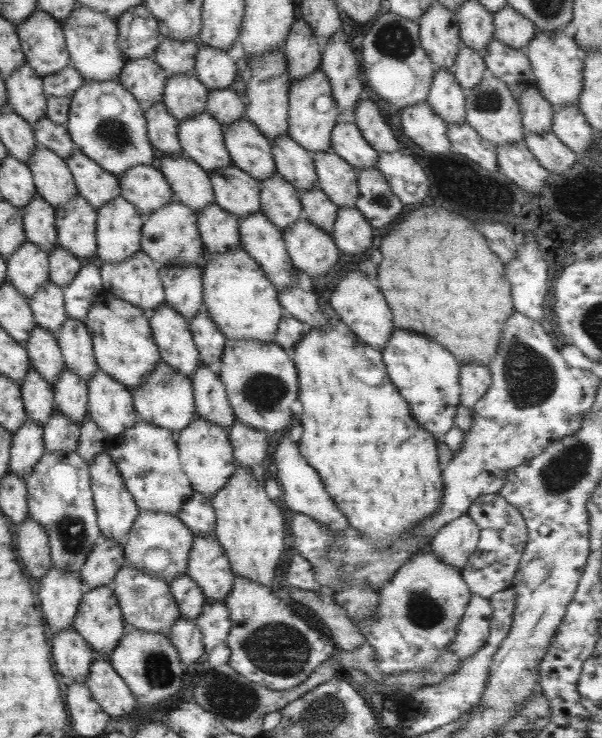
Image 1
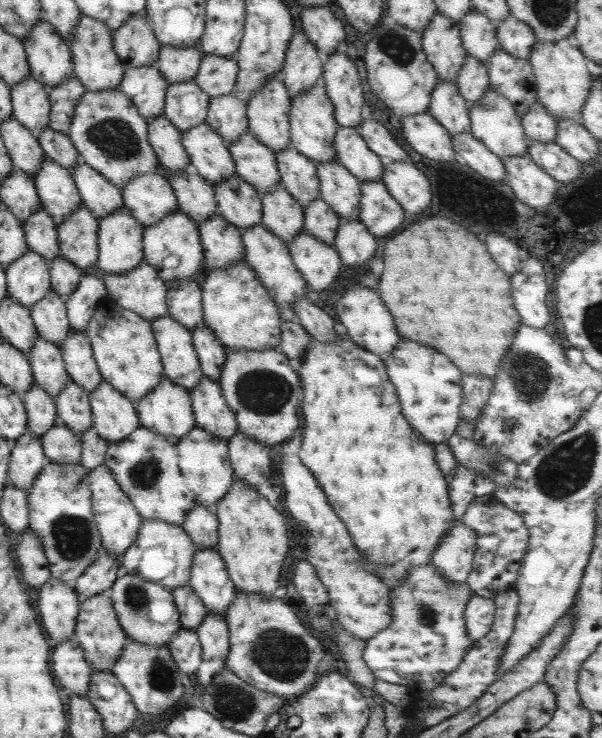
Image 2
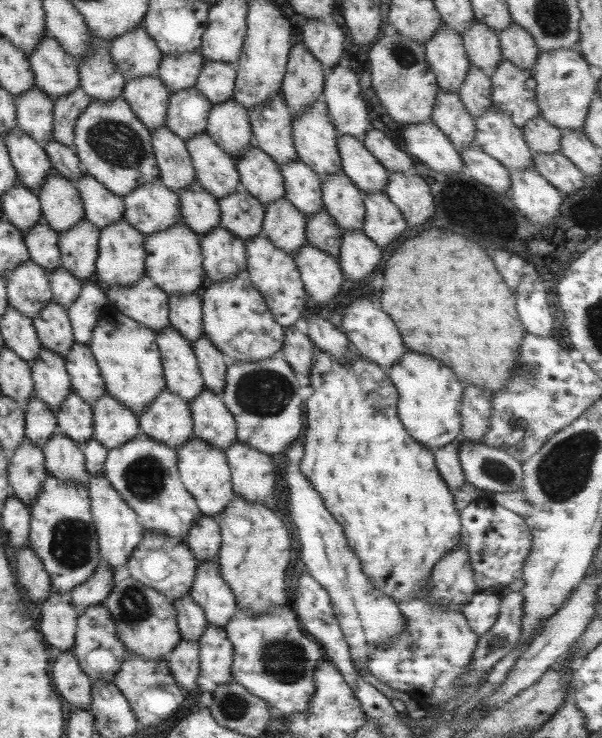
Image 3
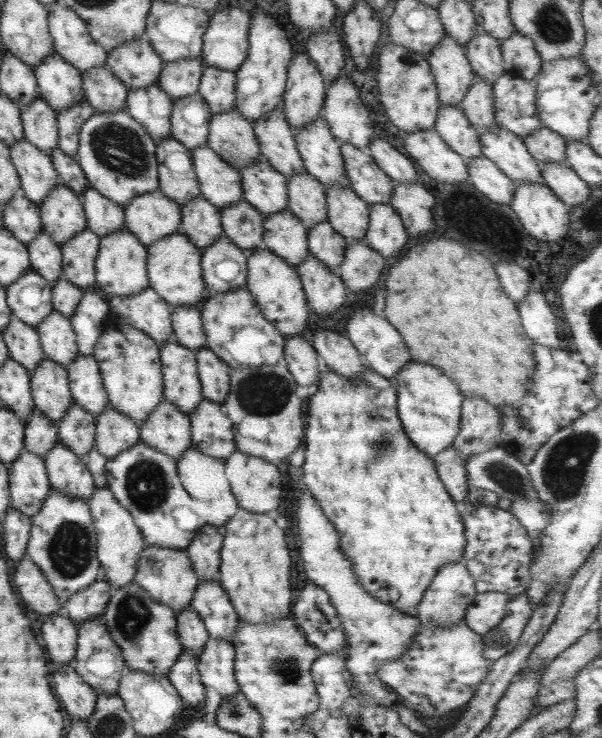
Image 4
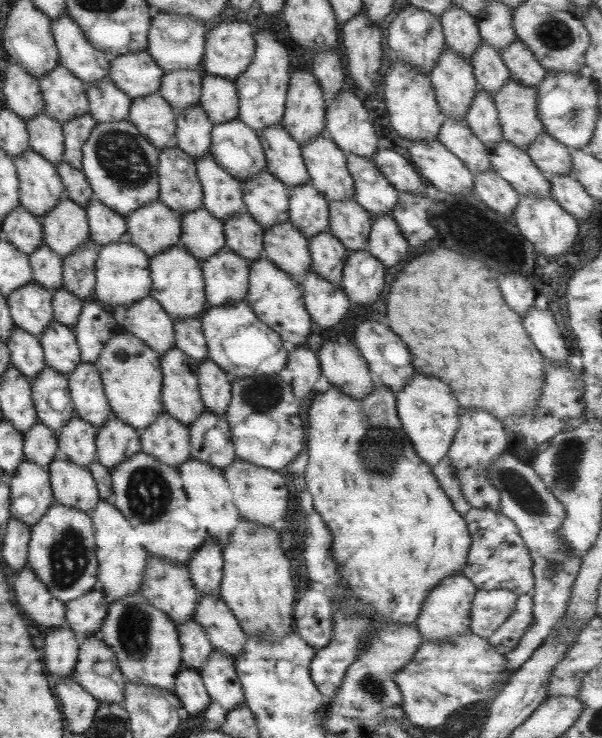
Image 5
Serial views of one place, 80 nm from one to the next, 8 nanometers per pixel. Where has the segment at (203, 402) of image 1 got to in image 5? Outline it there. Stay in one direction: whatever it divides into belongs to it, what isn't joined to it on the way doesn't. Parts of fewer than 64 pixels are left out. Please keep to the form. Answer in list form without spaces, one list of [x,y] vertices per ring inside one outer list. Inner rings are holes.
[[[204,408],[188,426],[190,456],[197,461],[223,468],[235,459],[228,421]]]

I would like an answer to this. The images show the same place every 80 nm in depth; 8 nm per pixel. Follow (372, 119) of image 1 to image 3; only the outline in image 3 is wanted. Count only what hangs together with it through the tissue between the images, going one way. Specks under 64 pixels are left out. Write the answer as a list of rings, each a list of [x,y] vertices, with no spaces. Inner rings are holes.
[[[370,125],[370,129],[365,133],[361,143],[388,173],[391,173],[391,171],[397,173],[413,172],[412,157],[397,149],[395,144],[383,135],[382,131],[373,129]]]

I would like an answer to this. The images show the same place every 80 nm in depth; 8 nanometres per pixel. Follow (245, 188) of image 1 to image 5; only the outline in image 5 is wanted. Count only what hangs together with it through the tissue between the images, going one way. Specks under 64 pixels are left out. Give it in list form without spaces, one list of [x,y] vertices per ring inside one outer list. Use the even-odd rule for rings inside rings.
[[[245,210],[223,222],[224,246],[237,257],[247,260],[248,264],[261,258],[263,233],[262,226],[253,221]]]

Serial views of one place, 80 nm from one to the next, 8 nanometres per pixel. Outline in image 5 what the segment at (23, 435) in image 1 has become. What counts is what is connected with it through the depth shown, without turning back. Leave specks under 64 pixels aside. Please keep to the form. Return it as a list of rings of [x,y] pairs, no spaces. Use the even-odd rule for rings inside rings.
[[[22,458],[16,466],[16,471],[10,475],[9,498],[13,500],[19,496],[29,496],[35,508],[31,512],[21,514],[15,510],[17,504],[11,502],[10,516],[24,522],[29,527],[33,526],[54,502],[48,478],[46,468]]]

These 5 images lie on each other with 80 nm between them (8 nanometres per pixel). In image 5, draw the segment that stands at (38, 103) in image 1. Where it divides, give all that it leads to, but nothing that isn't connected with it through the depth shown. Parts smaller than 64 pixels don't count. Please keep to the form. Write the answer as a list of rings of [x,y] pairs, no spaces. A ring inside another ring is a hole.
[[[43,110],[25,122],[28,146],[55,167],[64,155],[61,124],[49,118]]]

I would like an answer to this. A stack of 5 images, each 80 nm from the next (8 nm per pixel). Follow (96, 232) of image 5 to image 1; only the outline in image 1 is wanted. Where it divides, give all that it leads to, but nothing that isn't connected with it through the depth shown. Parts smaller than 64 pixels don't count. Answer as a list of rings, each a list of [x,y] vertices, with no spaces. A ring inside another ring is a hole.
[[[76,147],[64,160],[72,174],[74,189],[93,209],[109,203],[119,195],[118,178],[97,167]]]

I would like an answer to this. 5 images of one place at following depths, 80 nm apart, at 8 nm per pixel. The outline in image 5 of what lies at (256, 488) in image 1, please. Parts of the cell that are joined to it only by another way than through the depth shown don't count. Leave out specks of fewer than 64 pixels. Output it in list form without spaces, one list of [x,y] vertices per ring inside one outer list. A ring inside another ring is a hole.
[[[244,518],[237,521],[229,540],[222,547],[222,577],[218,595],[226,607],[234,614],[237,624],[245,635],[258,636],[264,640],[279,640],[284,634],[292,631],[292,612],[296,598],[293,590],[296,588],[289,575],[289,561],[279,547],[280,538],[274,528],[265,528],[262,524],[249,522]]]

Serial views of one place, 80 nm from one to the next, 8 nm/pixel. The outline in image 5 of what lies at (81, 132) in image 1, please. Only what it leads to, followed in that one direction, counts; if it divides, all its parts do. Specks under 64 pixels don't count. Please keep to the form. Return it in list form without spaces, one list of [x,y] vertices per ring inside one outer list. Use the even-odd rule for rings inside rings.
[[[126,118],[117,122],[96,122],[81,147],[81,173],[89,184],[93,198],[101,205],[125,217],[129,212],[158,198],[157,165],[159,150],[154,147]]]

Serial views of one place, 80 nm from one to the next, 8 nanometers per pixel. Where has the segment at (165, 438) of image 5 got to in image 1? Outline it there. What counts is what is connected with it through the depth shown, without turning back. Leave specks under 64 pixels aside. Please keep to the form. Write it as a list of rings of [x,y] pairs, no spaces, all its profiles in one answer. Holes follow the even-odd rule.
[[[161,360],[153,367],[146,379],[130,393],[137,419],[164,428],[172,432],[174,437],[195,418],[192,382],[189,376],[179,374]]]

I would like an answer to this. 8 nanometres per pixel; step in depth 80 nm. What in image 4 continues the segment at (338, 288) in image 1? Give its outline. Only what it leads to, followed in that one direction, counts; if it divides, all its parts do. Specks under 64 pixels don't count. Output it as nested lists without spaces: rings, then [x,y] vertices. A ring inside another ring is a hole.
[[[357,307],[355,312],[353,312],[353,316],[347,320],[344,330],[346,337],[360,354],[364,366],[376,372],[379,376],[385,377],[396,388],[395,375],[405,362],[409,362],[409,352],[407,352],[405,344],[403,344],[403,340],[401,340],[401,336],[397,334],[397,330],[395,330],[385,318],[375,316],[372,310],[361,307]],[[389,348],[395,348],[395,350],[399,352],[399,358],[393,360],[393,358],[387,354]]]

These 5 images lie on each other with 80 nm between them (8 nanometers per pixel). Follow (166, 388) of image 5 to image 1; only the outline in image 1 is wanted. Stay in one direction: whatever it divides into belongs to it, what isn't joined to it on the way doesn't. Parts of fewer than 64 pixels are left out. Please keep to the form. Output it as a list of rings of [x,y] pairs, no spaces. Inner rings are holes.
[[[161,304],[148,314],[148,325],[160,360],[190,379],[200,364],[200,358],[188,329],[188,321],[167,304]]]

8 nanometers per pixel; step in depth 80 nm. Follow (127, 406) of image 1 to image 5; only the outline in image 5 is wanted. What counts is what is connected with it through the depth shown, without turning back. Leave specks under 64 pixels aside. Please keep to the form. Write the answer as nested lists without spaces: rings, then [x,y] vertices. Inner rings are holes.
[[[112,414],[101,428],[97,428],[95,446],[97,462],[108,470],[109,468],[113,468],[114,464],[119,464],[123,459],[129,459],[131,455],[140,450],[137,431]]]

